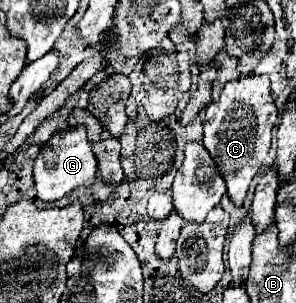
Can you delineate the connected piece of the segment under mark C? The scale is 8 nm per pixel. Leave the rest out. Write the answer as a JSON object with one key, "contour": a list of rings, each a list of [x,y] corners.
{"contour":[[[241,76],[225,84],[219,100],[205,110],[203,146],[211,154],[227,184],[227,196],[235,206],[241,206],[251,180],[259,174],[271,148],[271,130],[277,122],[277,108],[271,98],[267,76]]]}

